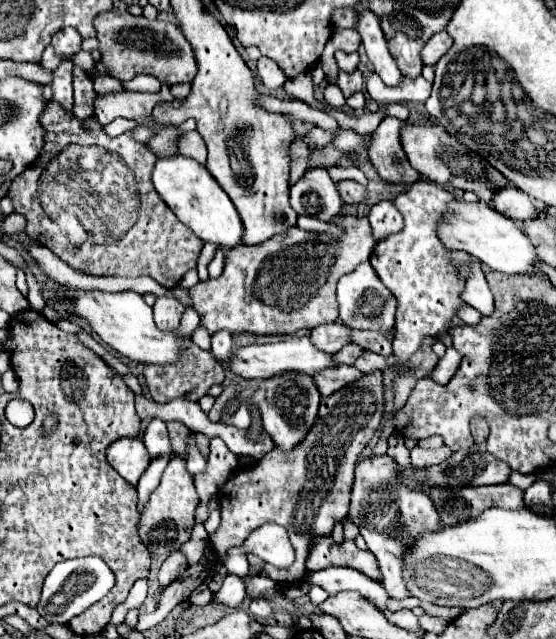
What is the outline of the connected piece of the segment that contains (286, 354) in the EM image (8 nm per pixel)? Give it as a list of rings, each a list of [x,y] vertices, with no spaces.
[[[302,336],[302,338],[290,338],[290,340],[284,340],[284,342],[272,342],[272,344],[252,344],[252,346],[244,346],[240,350],[234,352],[232,358],[228,358],[228,368],[238,374],[240,378],[244,380],[254,380],[254,378],[272,378],[272,376],[278,376],[286,370],[294,370],[294,372],[304,372],[308,376],[314,376],[316,372],[328,368],[328,366],[334,366],[334,360],[332,360],[332,354],[326,354],[326,352],[320,352],[312,346],[310,338],[308,336]]]

